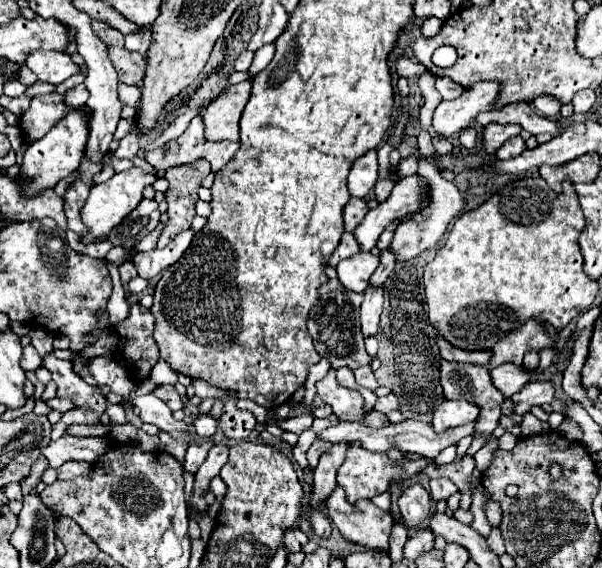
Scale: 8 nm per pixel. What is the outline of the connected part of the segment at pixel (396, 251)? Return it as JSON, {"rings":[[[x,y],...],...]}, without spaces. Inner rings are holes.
{"rings":[[[419,161],[417,175],[421,175],[421,177],[425,177],[425,179],[429,181],[429,189],[431,189],[429,193],[431,193],[431,197],[429,197],[429,205],[427,205],[423,211],[415,213],[413,217],[409,217],[407,221],[403,221],[401,225],[397,225],[395,237],[393,237],[391,245],[389,245],[389,251],[395,255],[395,263],[411,261],[411,259],[419,257],[423,251],[435,247],[437,241],[443,237],[443,233],[445,233],[449,221],[455,219],[455,217],[459,215],[459,211],[463,209],[463,205],[465,205],[465,199],[461,197],[459,189],[457,189],[451,181],[443,179],[441,173],[439,173],[431,163]]]}

